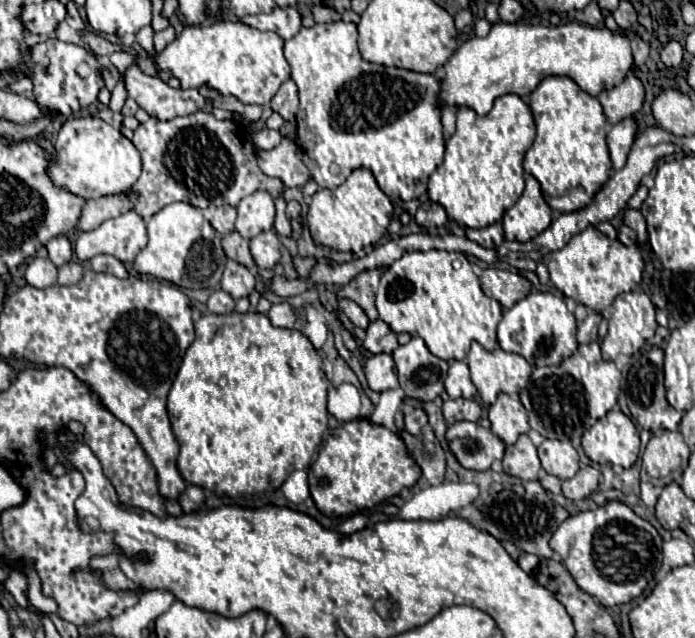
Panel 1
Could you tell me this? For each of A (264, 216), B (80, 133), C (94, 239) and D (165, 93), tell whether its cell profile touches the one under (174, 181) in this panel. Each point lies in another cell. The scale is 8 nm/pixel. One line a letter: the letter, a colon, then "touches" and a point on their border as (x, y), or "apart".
A: touches (253, 192)
B: touches (140, 163)
C: touches (139, 214)
D: touches (174, 118)

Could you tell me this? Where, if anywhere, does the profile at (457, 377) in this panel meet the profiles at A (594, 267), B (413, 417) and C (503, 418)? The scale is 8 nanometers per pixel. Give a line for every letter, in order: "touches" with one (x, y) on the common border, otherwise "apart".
A: apart
B: apart
C: apart

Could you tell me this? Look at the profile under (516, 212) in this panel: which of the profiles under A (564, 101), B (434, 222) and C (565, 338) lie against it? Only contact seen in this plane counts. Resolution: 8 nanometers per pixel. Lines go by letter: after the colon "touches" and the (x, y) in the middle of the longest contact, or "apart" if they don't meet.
A: touches (541, 191)
B: apart
C: apart

